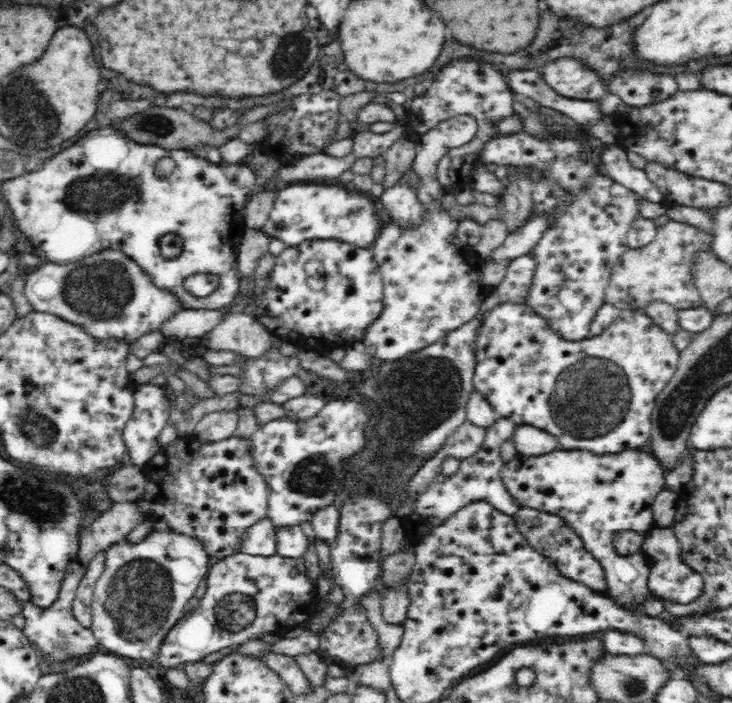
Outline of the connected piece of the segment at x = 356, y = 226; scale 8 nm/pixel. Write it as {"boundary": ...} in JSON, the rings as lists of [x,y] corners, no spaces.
{"boundary":[[[298,182],[281,185],[276,188],[276,193],[276,200],[261,231],[271,239],[279,238],[286,247],[298,246],[304,241],[337,239],[370,248],[382,228],[376,219],[376,199],[357,190]]]}

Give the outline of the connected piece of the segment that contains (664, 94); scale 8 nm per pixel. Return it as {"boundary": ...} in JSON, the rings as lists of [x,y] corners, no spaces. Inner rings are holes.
{"boundary":[[[618,72],[609,84],[609,93],[618,94],[622,102],[632,107],[655,105],[678,93],[674,78],[650,72]]]}

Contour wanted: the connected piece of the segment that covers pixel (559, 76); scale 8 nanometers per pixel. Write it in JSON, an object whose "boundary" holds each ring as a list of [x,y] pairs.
{"boundary":[[[564,58],[545,64],[540,73],[559,96],[585,101],[599,101],[606,95],[598,73],[582,61]]]}

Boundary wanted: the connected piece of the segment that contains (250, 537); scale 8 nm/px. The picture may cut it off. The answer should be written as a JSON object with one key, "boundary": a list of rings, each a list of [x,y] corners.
{"boundary":[[[268,517],[263,518],[263,521],[247,531],[240,552],[255,556],[273,555],[276,553],[277,530]]]}

